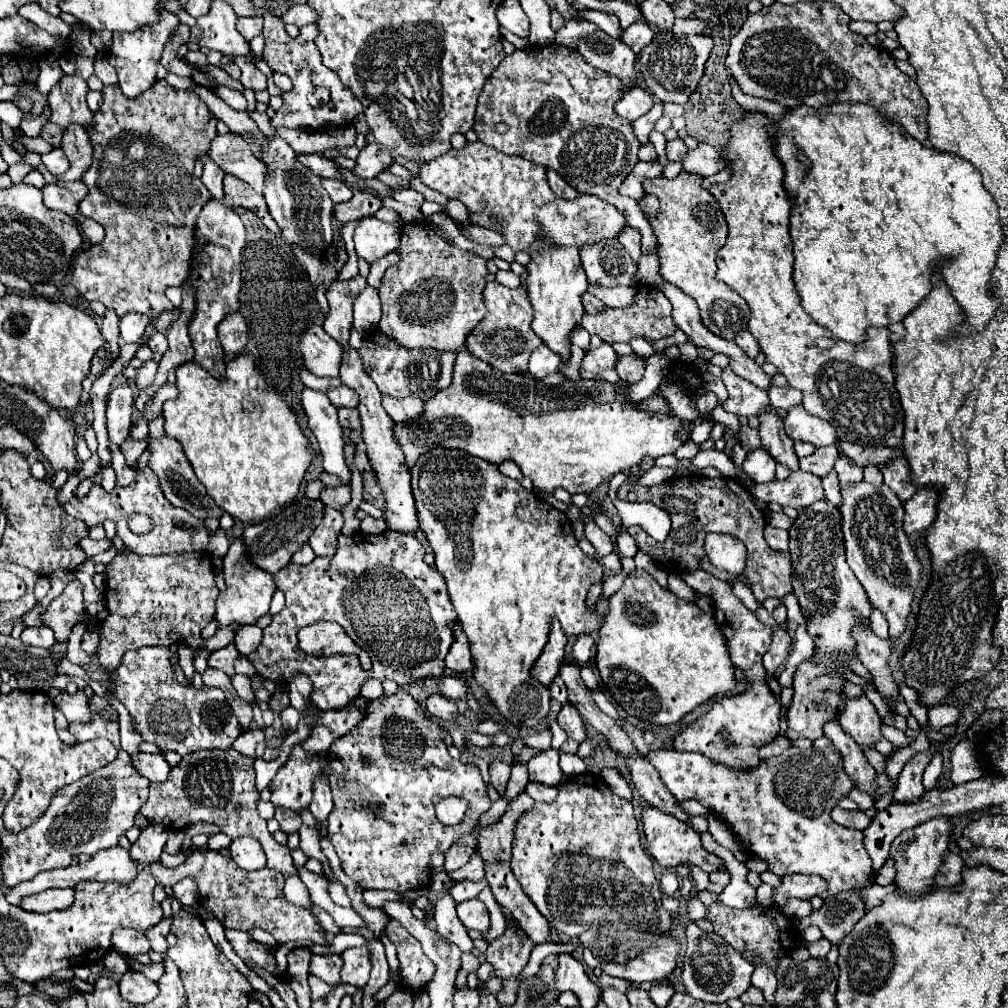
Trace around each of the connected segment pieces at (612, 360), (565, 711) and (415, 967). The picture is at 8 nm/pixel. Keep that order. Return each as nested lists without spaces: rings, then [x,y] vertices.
[[[603,342],[595,350],[585,352],[585,358],[581,362],[580,369],[615,384],[615,392],[619,392],[619,376],[617,376],[617,370],[615,370],[617,360],[619,360],[619,356],[613,350],[613,346]]]
[[[565,704],[557,716],[557,722],[559,726],[567,732],[567,736],[575,742],[583,742],[587,736],[585,736],[585,724],[577,712],[577,708],[573,704]]]
[[[391,920],[385,928],[387,938],[395,944],[399,956],[399,978],[401,986],[411,994],[425,992],[425,986],[435,976],[435,964],[423,954],[421,942],[413,938],[397,920]]]

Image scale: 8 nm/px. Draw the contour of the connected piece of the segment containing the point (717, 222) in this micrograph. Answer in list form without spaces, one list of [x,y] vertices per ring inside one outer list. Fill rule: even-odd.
[[[681,172],[675,180],[659,176],[643,184],[645,192],[655,194],[661,202],[661,210],[651,222],[661,250],[661,276],[697,302],[701,322],[709,332],[725,340],[735,340],[735,336],[747,328],[751,310],[741,296],[725,286],[725,282],[715,278],[715,256],[727,240],[727,222],[721,206],[701,186],[701,180],[703,178],[697,174]]]

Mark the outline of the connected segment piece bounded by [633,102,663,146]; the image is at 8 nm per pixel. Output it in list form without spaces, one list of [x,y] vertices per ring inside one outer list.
[[[657,102],[657,104],[653,104],[653,108],[647,114],[643,114],[641,118],[637,118],[633,122],[633,130],[635,130],[635,136],[641,142],[641,146],[649,144],[649,134],[653,132],[653,124],[661,118],[661,114],[663,114],[663,104]]]

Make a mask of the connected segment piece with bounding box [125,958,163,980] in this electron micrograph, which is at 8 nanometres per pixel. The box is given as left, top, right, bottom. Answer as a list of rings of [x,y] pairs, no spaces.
[[[125,958],[127,960],[127,964],[131,966],[131,970],[137,970],[137,972],[141,972],[145,978],[149,978],[149,980],[159,980],[161,976],[163,976],[163,964],[159,962],[159,964],[153,964],[153,962],[149,962],[149,964],[139,964],[139,962],[135,962],[135,960],[131,960],[131,958]]]

